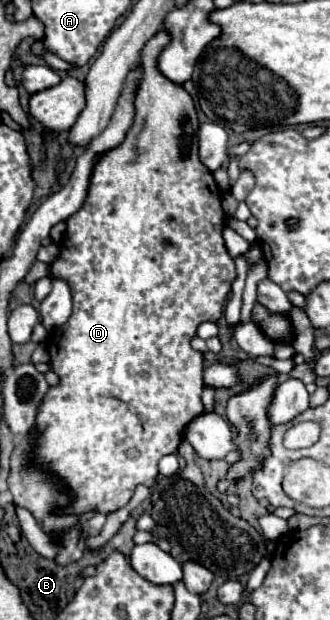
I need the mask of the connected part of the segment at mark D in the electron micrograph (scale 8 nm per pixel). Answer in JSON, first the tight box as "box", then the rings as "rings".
{"box":[35,30,237,514],"rings":[[[161,30],[159,34],[155,34],[145,44],[145,48],[141,52],[143,78],[141,78],[141,86],[139,86],[137,96],[135,96],[135,110],[137,112],[135,112],[133,128],[127,132],[127,138],[125,138],[125,142],[121,146],[117,146],[115,150],[107,152],[105,156],[101,156],[97,160],[95,168],[93,168],[87,200],[81,206],[81,210],[75,212],[67,220],[67,234],[65,234],[65,240],[61,244],[61,254],[51,266],[51,274],[67,280],[67,284],[71,286],[71,292],[73,292],[73,314],[69,316],[69,320],[61,328],[51,332],[51,336],[49,336],[47,352],[51,356],[51,368],[55,370],[55,374],[59,374],[61,382],[59,382],[59,386],[49,388],[49,392],[43,398],[43,404],[41,404],[39,412],[37,412],[35,428],[39,430],[39,438],[37,438],[35,460],[41,462],[43,468],[49,470],[51,474],[55,474],[61,480],[65,480],[67,486],[71,486],[71,496],[75,500],[73,500],[71,508],[65,508],[63,512],[83,514],[87,510],[99,510],[103,514],[109,514],[113,510],[119,510],[121,506],[125,506],[131,500],[135,486],[139,486],[139,484],[153,486],[155,484],[159,458],[165,456],[165,454],[177,452],[177,446],[181,442],[183,430],[187,428],[187,424],[197,414],[203,412],[203,402],[201,402],[201,392],[203,392],[203,354],[193,350],[189,342],[191,342],[191,338],[195,338],[197,326],[201,322],[219,320],[219,316],[223,314],[223,304],[227,300],[231,284],[233,284],[235,276],[237,276],[235,260],[229,256],[229,252],[225,248],[225,242],[223,242],[223,236],[221,236],[223,226],[225,226],[225,214],[223,214],[223,208],[221,208],[221,190],[219,190],[217,182],[213,180],[213,174],[201,164],[199,154],[197,154],[199,122],[197,122],[197,112],[195,112],[193,100],[183,90],[183,86],[173,84],[171,80],[167,80],[157,70],[157,56],[167,46],[167,42],[169,42],[169,34],[165,34]]]}

